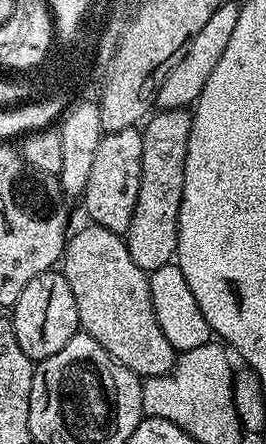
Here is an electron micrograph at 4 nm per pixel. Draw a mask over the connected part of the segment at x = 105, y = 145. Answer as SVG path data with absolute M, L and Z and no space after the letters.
M127 127L121 131L110 131L105 134L98 145L98 153L94 153L94 166L90 168L90 181L86 181L86 189L82 196L84 211L91 222L98 227L110 229L116 235L123 236L130 225L130 217L134 213L134 205L138 201L138 185L142 169L142 134L136 127Z

